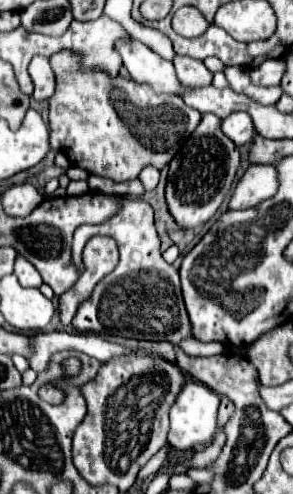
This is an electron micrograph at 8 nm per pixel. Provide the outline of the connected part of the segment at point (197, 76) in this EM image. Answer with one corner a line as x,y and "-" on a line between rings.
175,56
173,64
175,64
175,70
177,70
177,78
183,82
183,86
187,86
191,90
209,86
211,80
213,80
213,74
205,68
205,64
201,60

